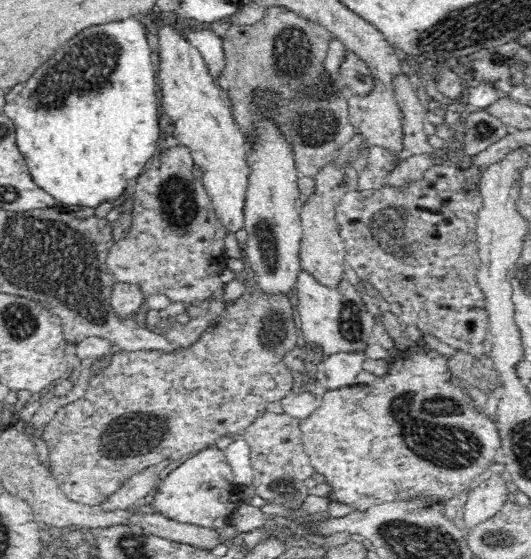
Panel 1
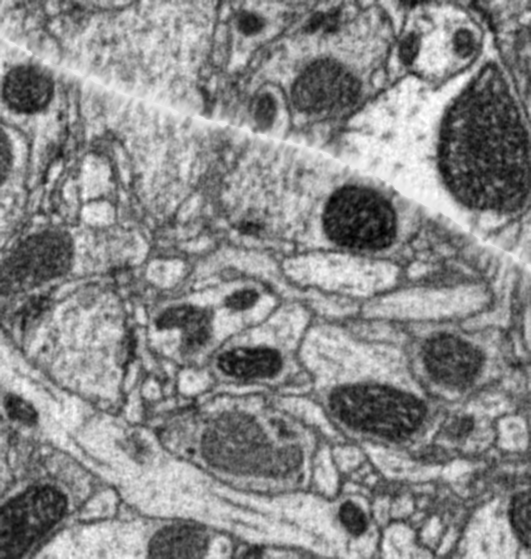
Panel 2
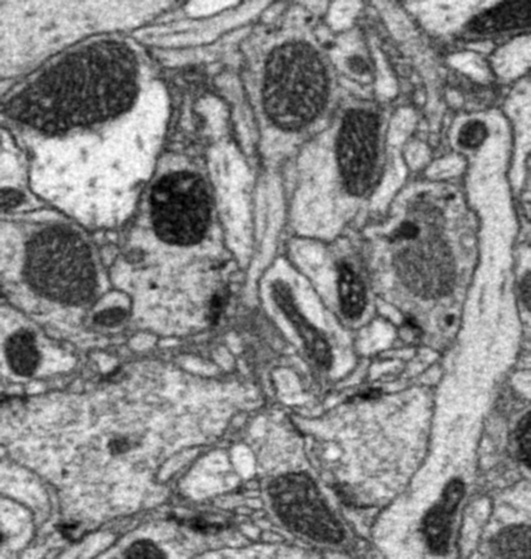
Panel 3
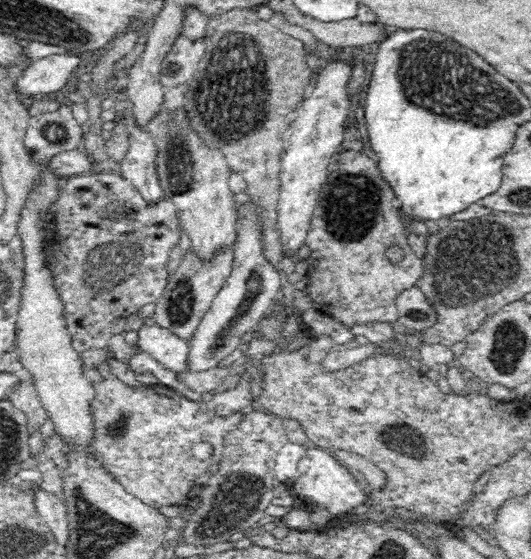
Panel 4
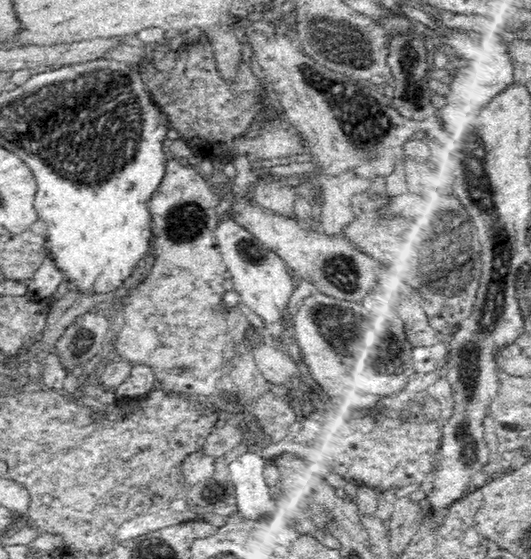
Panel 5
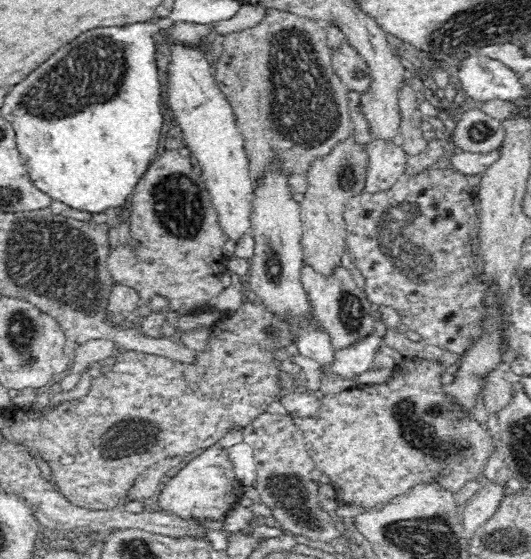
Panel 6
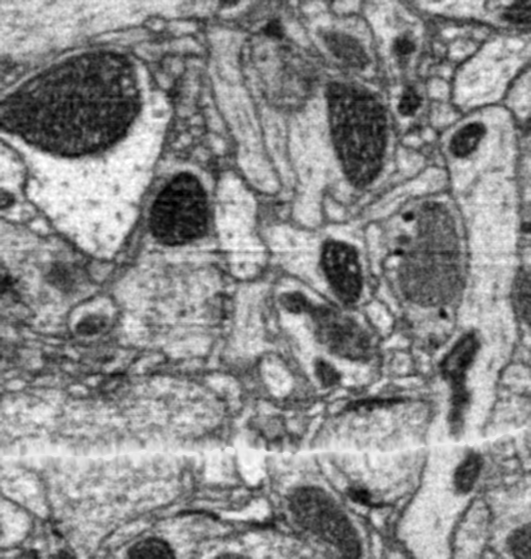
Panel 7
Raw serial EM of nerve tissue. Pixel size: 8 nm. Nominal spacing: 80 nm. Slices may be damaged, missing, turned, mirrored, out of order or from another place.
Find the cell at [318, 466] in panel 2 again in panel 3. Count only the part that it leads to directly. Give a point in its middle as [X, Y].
[450, 167]

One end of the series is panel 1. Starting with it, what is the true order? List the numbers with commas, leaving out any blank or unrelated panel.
1, 6, 4, 3, 2, 7, 5

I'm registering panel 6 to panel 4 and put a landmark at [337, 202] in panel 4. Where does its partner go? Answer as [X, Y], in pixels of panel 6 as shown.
[193, 202]

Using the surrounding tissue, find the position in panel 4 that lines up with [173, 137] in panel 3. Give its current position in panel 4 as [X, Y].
[357, 137]

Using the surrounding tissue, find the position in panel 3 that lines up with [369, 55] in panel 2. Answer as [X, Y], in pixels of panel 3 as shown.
[22, 235]

